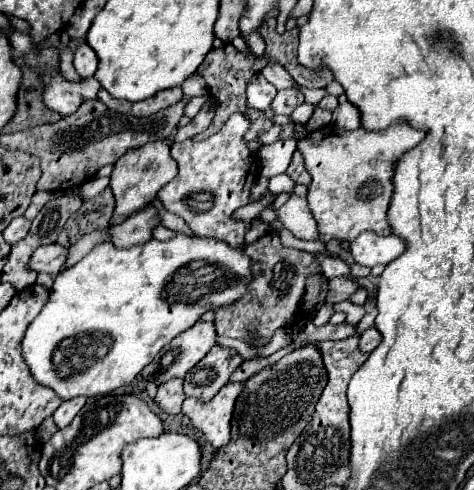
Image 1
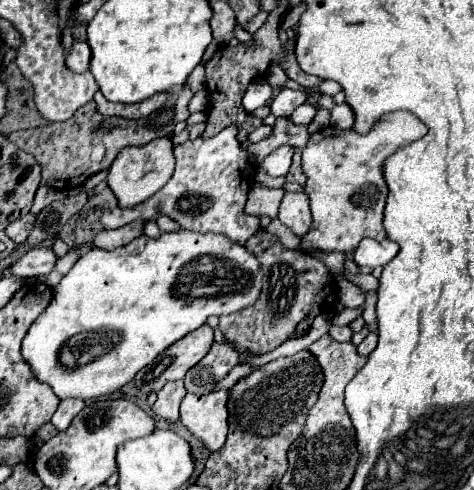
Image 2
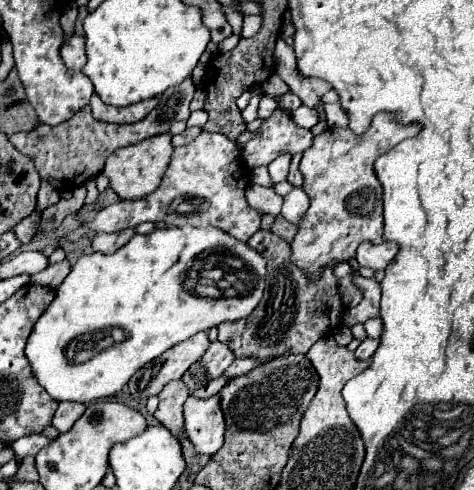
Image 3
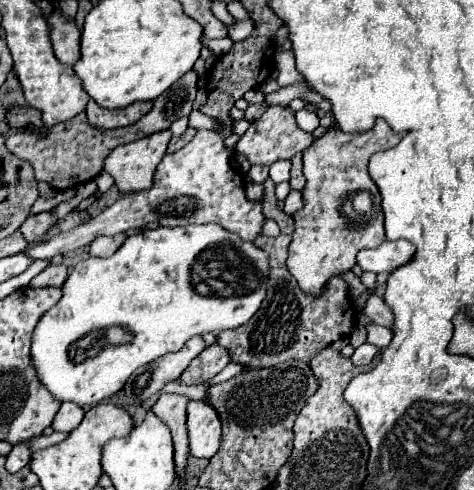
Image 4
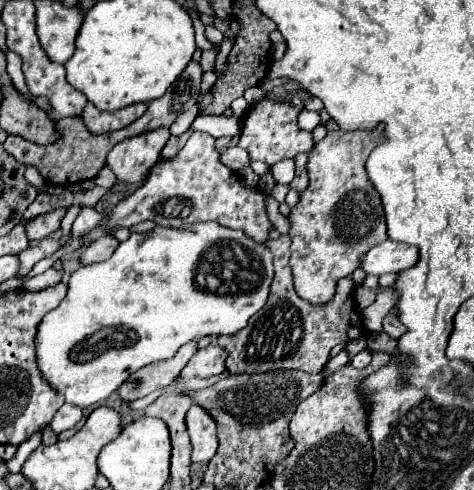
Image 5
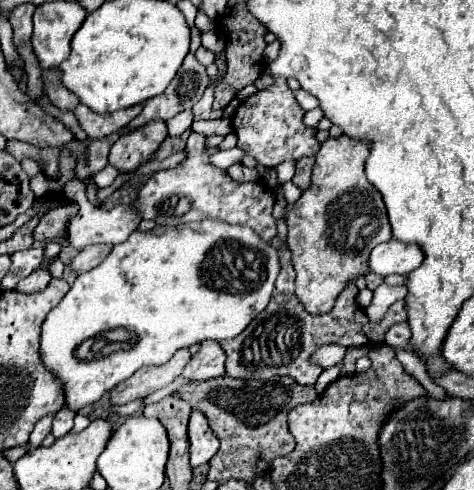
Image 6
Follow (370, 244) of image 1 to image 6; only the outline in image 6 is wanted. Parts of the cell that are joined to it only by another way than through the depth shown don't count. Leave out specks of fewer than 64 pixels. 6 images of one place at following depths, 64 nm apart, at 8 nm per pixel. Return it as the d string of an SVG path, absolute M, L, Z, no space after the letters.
M392 238L390 242L378 244L370 254L370 270L382 276L388 274L410 274L424 260L424 252L420 256L418 244L408 244Z

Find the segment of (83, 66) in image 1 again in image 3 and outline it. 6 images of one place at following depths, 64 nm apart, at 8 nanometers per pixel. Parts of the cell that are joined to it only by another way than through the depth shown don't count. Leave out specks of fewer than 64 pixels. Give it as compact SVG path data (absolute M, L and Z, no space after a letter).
M72 36L68 42L64 40L60 46L60 56L64 64L70 70L80 70L86 64L86 50L84 50L84 38L82 36Z

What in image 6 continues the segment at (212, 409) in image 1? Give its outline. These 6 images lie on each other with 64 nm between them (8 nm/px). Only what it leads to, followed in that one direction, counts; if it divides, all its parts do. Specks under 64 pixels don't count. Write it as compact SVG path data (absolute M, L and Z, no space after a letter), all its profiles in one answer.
M192 412L188 424L188 436L190 436L190 464L194 468L210 462L210 458L220 448L220 440L210 430L208 420L206 416L202 416L202 412Z

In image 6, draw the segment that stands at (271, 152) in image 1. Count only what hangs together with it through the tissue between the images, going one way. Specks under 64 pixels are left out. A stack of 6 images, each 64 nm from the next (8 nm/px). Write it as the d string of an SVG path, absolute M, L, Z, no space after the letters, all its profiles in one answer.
M282 162L276 166L276 174L278 174L278 182L284 184L288 180L292 180L294 176L294 162Z

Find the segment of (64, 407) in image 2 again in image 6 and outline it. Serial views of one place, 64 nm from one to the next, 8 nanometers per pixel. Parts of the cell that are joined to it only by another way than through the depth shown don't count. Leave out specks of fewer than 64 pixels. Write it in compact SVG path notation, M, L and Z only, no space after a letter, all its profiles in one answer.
M68 408L60 410L60 412L56 414L56 418L54 418L52 434L54 434L56 438L66 436L66 434L72 430L72 426L74 426L74 416L76 416L76 412L72 412L72 410L68 410Z

